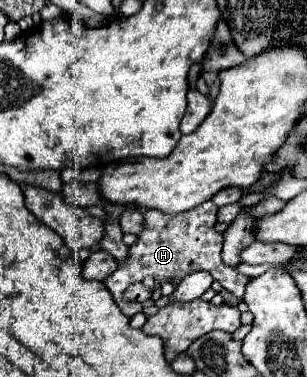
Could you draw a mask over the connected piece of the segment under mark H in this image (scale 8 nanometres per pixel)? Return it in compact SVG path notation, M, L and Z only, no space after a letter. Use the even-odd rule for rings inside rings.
M207 200L201 206L181 212L181 214L165 214L161 210L147 210L145 212L145 226L141 234L137 236L137 242L129 248L129 256L119 264L113 276L109 276L103 284L109 288L109 292L115 298L115 304L121 308L121 312L131 318L141 310L139 302L127 302L123 300L123 292L129 284L141 282L146 276L153 276L157 282L173 282L175 286L189 276L191 272L199 270L209 270L213 280L221 282L225 290L229 290L233 296L243 296L247 276L239 274L235 268L227 266L221 260L221 242L223 236L215 232L215 222L217 222L217 206Z

